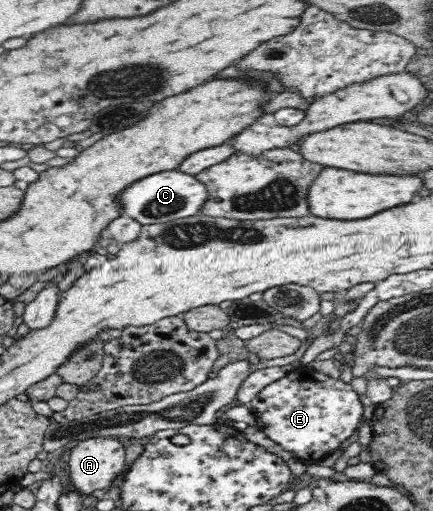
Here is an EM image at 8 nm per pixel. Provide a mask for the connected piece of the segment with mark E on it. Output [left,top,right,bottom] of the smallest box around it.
[248,367,364,465]

